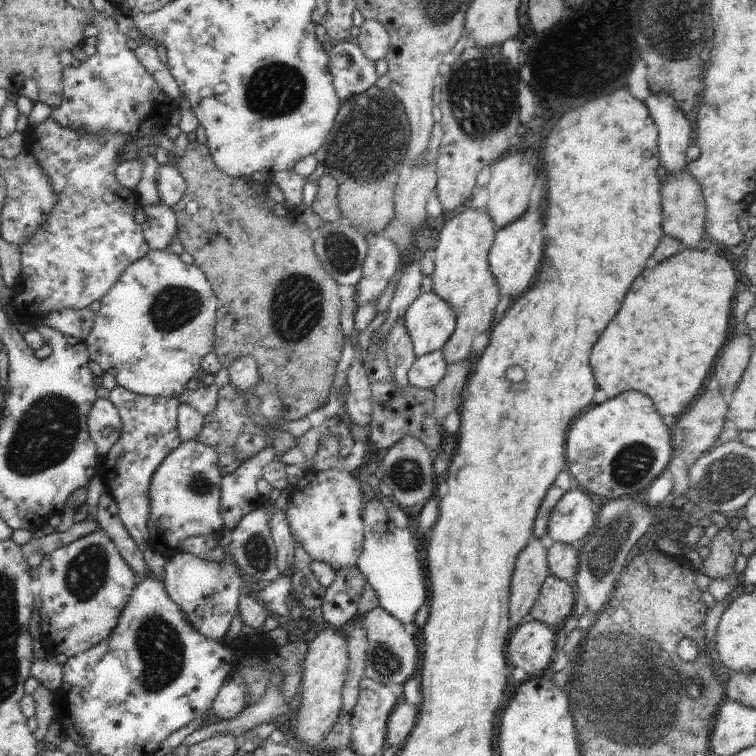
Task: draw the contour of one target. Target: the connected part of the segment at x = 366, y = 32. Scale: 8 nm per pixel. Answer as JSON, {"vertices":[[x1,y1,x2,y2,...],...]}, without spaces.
{"vertices":[[365,19,355,42,363,50,364,56,368,60,378,62,385,58,388,52,389,34,381,22]]}

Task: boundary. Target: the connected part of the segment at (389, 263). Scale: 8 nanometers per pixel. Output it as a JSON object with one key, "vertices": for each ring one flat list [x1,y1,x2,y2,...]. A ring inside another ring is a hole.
{"vertices":[[368,233,369,249,363,262,363,277,355,286,354,298,359,309,368,303,374,303,388,288,390,280,400,270,400,260,396,245,387,234]]}

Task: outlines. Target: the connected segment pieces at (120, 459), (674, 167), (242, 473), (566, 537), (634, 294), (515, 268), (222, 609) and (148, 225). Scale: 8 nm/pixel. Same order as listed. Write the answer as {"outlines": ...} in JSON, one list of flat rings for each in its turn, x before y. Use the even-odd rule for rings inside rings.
{"outlines":[[[118,385,110,391,108,398,118,409,123,422,120,438,110,447,99,462,95,472,101,476,106,490,118,505,118,518,130,535,132,542,144,552,149,548,148,515,149,484,156,469,181,440,177,431,178,398,137,395]],[[665,92,650,93,646,108,658,129,660,160,668,173,686,171,686,150,690,146,689,115,685,114,676,101]],[[264,447,258,454,246,459,230,474,221,478,221,507,223,528,235,528,239,520,252,510,266,504,266,498,258,493,256,482,262,478,262,468,280,456,274,447]],[[582,489,564,493,551,512,552,516,547,526,548,542,578,546,593,529,599,508,599,503,594,502,594,499]],[[684,249,680,251,676,256,670,257,666,262,654,266,652,270,644,270,632,284,632,288,628,290,624,302,622,302,622,308,620,312,612,318,612,322,606,326,606,330,602,332,600,340,594,344,592,348,592,354,590,354,590,366,592,366,592,372,594,372,594,378,596,378,596,384,606,392,608,399,618,396,621,392,625,390,642,390,644,394,647,394,653,401,656,410,661,414,661,416,674,416,678,418,688,406,690,402,694,400,694,396,698,394,698,390,702,388,702,382,704,378,708,376,710,372,710,366,714,362,714,358,718,352,720,352,721,346,725,343,728,338,730,328,733,324,732,314,730,314,730,308,735,302,736,290,736,276,734,276,734,270,732,266,728,264,726,258,715,254,710,254,706,250,699,249]],[[538,210,526,211,519,219,496,231,494,242,489,250,489,267,502,298,504,294,516,298,530,288,530,282,534,280,542,262,542,250,544,250,542,232,542,220]],[[180,553,171,559,166,560,164,566,163,585,168,596,180,607,187,621,201,632,206,638,223,641,232,618,238,613,239,595,242,594,240,580,246,580,244,576,238,576,236,568,230,568,226,574,218,563,205,562,201,558,195,557,192,553]],[[164,203,142,206,142,210,146,220,141,224,141,229,150,250,168,249,178,230,174,211]]]}

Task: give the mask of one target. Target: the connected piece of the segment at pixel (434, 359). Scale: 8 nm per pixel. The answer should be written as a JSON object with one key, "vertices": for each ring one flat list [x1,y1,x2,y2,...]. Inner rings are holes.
{"vertices":[[442,350,418,357,407,374,409,384,419,389,432,389,446,376]]}

